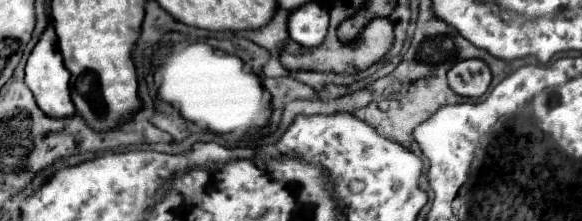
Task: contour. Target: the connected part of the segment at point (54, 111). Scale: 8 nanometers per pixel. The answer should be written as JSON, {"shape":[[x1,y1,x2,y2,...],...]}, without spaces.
{"shape":[[49,24,47,30,43,32,41,40,37,42,37,46,33,48,27,66,25,66,25,84,31,88,35,102,39,104,39,108,53,118,71,118,75,116,75,106,71,102,69,96,69,72,63,66,63,58,61,52,57,50,57,36,53,26]]}

